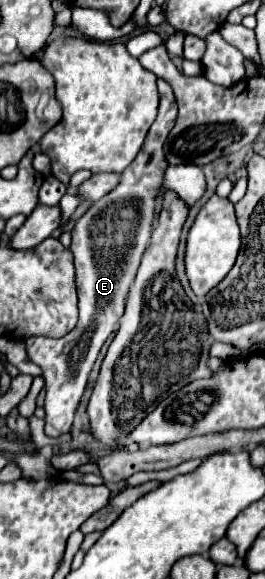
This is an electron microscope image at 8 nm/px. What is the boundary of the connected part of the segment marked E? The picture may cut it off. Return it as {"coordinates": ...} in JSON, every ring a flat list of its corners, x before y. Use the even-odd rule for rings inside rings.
{"coordinates":[[159,80,159,114,151,124,145,142,135,156,133,164,125,168,121,180,115,190,95,202,75,224,71,230,71,252,75,256,75,282,79,294,79,322,77,326,63,338,45,338,31,336,25,338,27,356,43,368,45,378,45,434,61,436,69,432,73,414,79,406,83,390,87,386,89,372,95,364,95,358,111,336,125,310,125,292,129,292,129,284,137,274,137,264,141,260,141,252,147,248,151,238,151,220,153,220,153,188,161,184,161,172,165,172,167,164,163,158,163,144,169,128,177,118,177,104,169,84]]}

